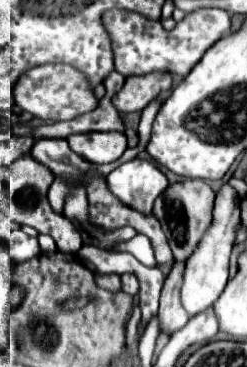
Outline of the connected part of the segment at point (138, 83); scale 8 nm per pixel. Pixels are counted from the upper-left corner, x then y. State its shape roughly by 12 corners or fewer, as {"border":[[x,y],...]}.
{"border":[[168,72],[127,77],[115,95],[117,111],[143,111],[173,87]]}

